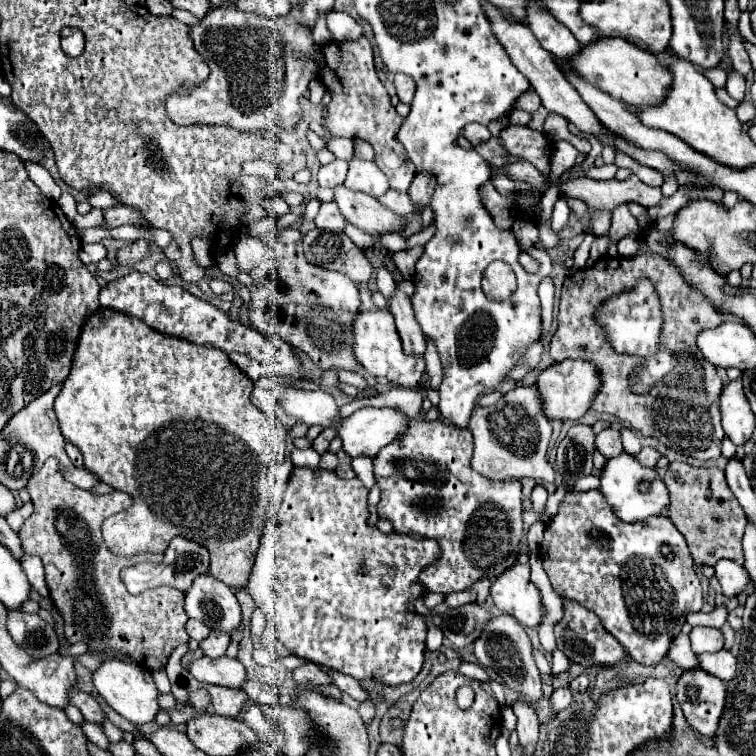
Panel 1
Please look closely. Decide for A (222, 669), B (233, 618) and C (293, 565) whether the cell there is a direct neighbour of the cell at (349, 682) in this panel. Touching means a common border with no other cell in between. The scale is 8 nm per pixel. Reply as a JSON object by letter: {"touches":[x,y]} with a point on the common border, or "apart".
{"A":"apart","B":"apart","C":{"touches":[343,673]}}

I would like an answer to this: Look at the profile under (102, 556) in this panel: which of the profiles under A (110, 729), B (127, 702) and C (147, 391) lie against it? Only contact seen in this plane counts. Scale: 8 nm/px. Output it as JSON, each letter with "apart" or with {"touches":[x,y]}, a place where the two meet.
{"A":"apart","B":{"touches":[142,666]},"C":{"touches":[113,515]}}

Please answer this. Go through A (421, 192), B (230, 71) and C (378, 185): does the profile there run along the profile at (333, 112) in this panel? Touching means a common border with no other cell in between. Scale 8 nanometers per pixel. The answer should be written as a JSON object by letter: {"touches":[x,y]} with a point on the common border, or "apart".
{"A":{"touches":[411,181]},"B":{"touches":[315,63]},"C":{"touches":[382,173]}}

